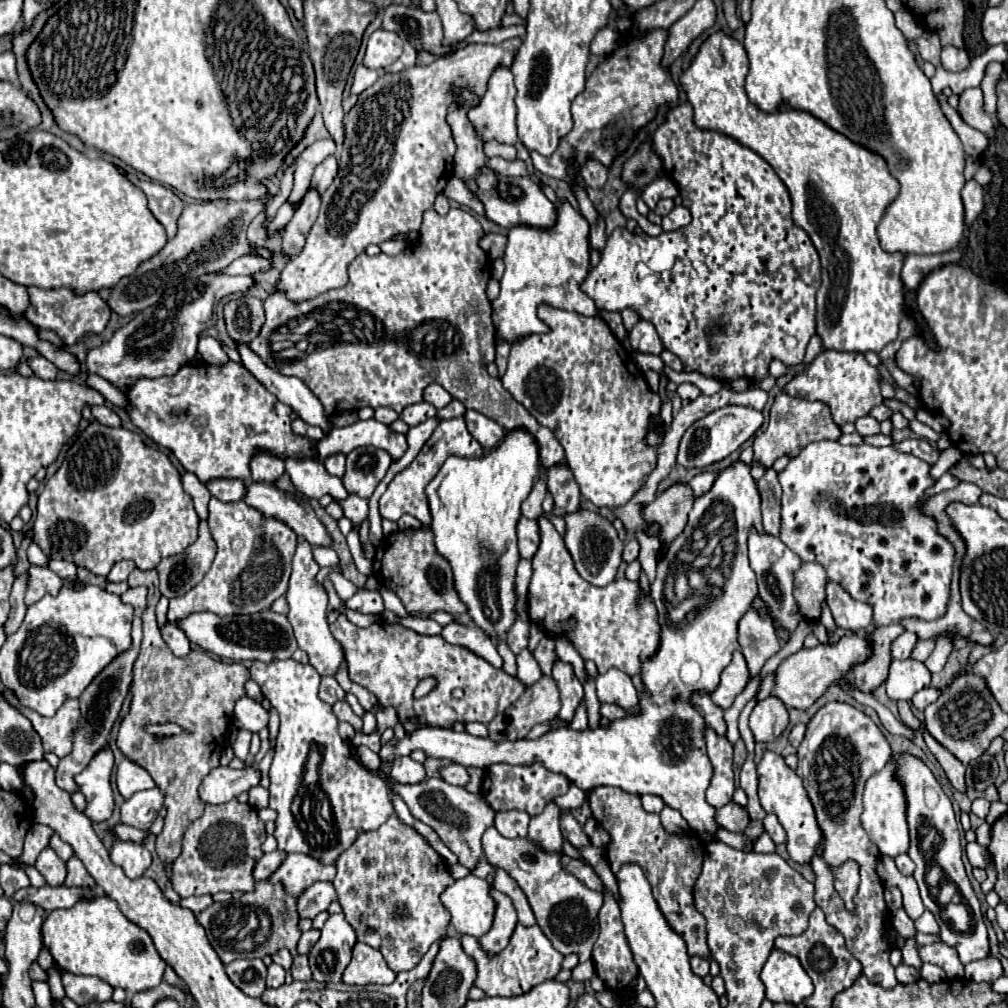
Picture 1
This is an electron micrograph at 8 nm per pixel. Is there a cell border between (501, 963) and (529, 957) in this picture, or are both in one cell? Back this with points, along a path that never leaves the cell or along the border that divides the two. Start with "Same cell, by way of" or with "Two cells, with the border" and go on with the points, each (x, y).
Same cell, by way of (513, 957)

